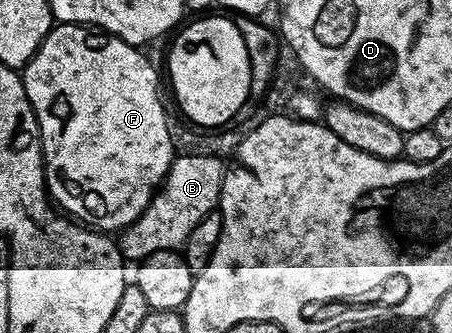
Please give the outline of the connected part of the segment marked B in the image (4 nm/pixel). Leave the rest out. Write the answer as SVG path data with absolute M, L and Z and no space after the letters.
M183 155L172 159L167 176L159 185L159 190L149 201L149 205L133 221L118 232L117 242L124 260L142 261L158 251L173 251L182 248L189 233L201 217L219 206L219 194L223 184L225 166L215 155Z

